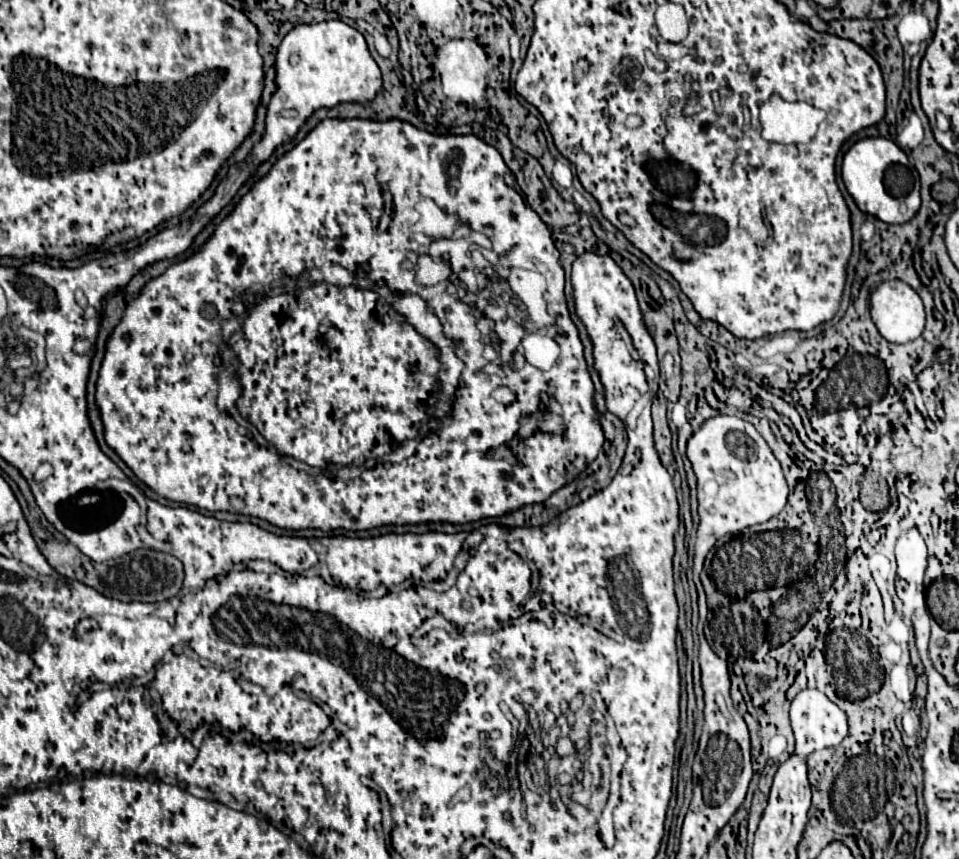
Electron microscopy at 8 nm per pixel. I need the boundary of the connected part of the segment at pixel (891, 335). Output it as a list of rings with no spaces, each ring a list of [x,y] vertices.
[[[901,280],[881,282],[871,294],[871,318],[879,330],[879,334],[893,344],[905,344],[923,334],[925,328],[925,308],[919,294]]]

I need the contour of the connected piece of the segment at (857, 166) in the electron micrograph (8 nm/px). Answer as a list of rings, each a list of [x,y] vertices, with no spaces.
[[[881,136],[855,142],[843,158],[843,182],[861,212],[871,214],[887,224],[903,224],[911,220],[919,206],[919,176],[909,164],[907,154],[893,142]]]

